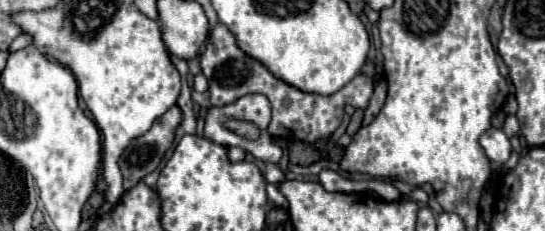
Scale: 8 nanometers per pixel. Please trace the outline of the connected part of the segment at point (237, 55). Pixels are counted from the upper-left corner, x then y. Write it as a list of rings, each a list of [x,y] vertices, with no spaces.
[[[218,23],[210,31],[210,43],[206,45],[202,57],[200,57],[200,67],[202,73],[206,75],[210,83],[210,101],[214,107],[224,107],[228,103],[238,101],[244,95],[250,93],[262,93],[268,97],[272,105],[272,121],[267,128],[272,137],[278,139],[300,139],[304,143],[318,143],[318,141],[328,141],[332,133],[340,127],[342,117],[344,117],[344,107],[350,103],[352,107],[362,107],[366,109],[370,95],[374,91],[374,81],[368,75],[356,75],[348,85],[344,85],[340,91],[334,95],[318,95],[318,93],[304,93],[282,79],[274,77],[260,61],[244,53],[236,45],[234,33]]]

